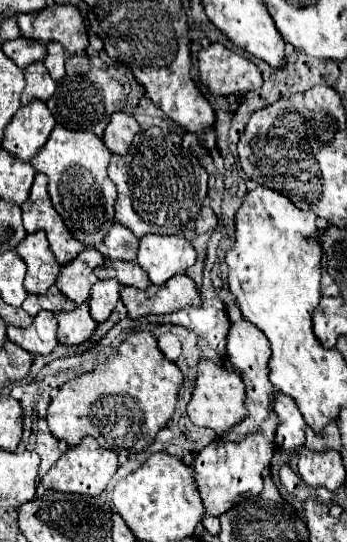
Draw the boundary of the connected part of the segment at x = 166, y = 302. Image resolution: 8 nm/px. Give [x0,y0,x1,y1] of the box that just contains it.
[121,275,201,319]

